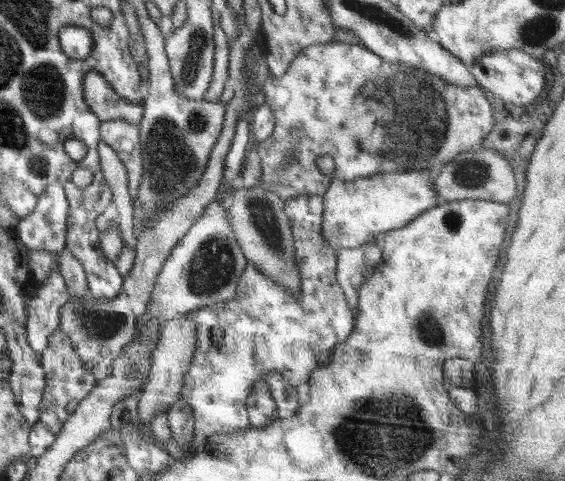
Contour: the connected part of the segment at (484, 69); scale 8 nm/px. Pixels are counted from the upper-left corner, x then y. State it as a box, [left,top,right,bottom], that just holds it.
[468,48,545,107]

